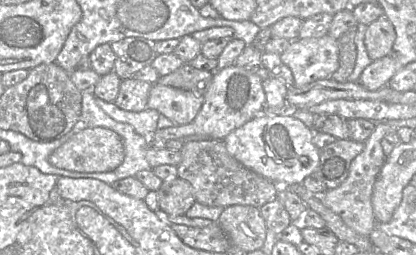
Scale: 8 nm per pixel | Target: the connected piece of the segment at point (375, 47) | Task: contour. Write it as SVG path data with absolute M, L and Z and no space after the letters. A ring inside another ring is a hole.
M381 16L363 28L364 44L372 61L383 58L391 53L396 33L391 22Z

